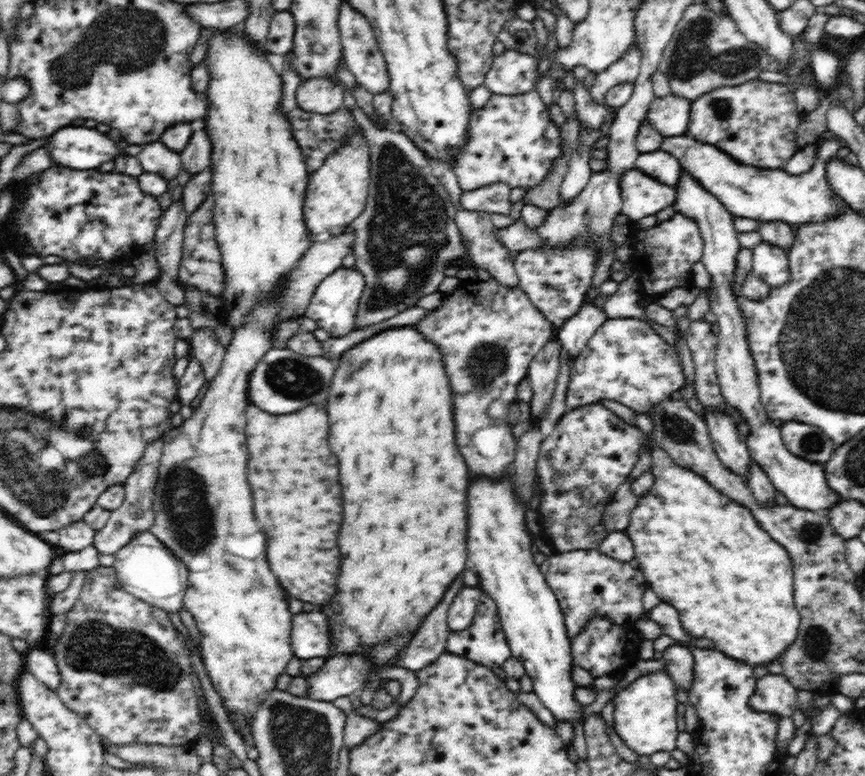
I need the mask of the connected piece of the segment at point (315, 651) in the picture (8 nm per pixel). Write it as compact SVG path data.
M322 612L295 614L290 633L293 656L302 660L328 657L332 648L332 637L328 628L328 620Z

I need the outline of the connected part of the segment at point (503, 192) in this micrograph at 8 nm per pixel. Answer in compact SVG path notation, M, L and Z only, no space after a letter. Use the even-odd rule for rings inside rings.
M503 182L480 186L474 190L464 191L460 196L460 208L468 211L483 211L501 215L510 214L510 188Z

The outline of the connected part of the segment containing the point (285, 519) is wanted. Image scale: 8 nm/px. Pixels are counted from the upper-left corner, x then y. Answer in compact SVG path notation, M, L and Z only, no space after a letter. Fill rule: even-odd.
M250 404L247 407L248 422L246 422L246 438L248 438L248 484L252 484L252 496L254 496L254 512L256 512L256 520L260 520L260 528L264 530L264 534L268 536L268 562L272 564L272 572L276 572L276 578L282 584L282 588L288 590L290 596L300 598L302 602L310 602L310 604L326 604L328 600L332 600L334 592L336 592L336 578L340 572L340 552L338 552L338 532L340 532L340 524L342 524L342 490L338 484L338 462L336 456L332 454L330 446L328 446L328 414L324 406L306 406L300 412L288 414L288 416L272 416L264 410L260 410L256 405Z

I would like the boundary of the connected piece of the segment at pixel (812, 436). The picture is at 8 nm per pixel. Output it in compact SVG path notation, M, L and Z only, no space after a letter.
M786 421L780 428L783 444L795 456L810 463L825 464L832 457L834 444L814 426Z

